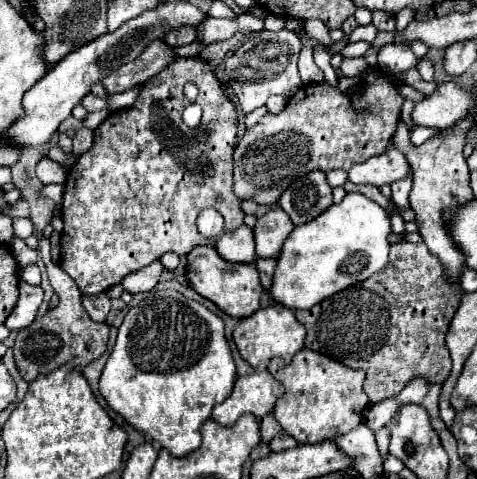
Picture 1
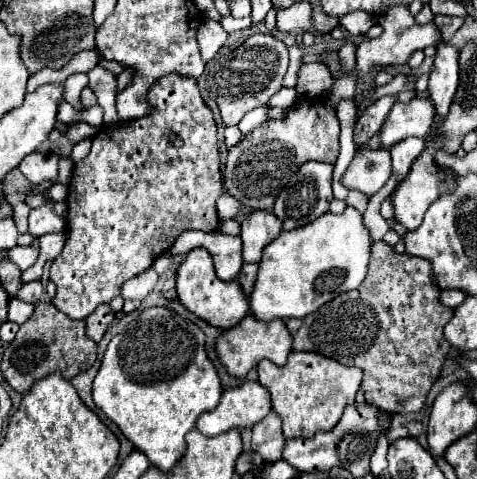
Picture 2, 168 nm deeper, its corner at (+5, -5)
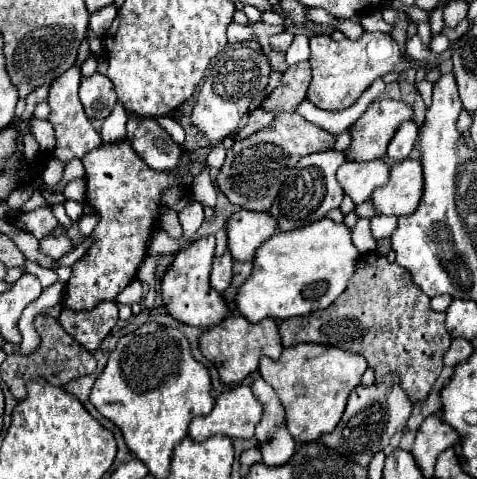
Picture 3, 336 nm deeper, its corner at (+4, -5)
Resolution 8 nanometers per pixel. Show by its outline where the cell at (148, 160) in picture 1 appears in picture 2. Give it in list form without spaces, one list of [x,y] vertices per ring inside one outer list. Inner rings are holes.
[[[163,75],[163,79],[159,79],[159,83],[155,83],[155,87],[151,87],[147,101],[151,103],[149,115],[139,117],[139,119],[131,119],[121,125],[103,125],[93,137],[93,145],[91,145],[89,155],[81,163],[75,163],[75,167],[73,167],[73,175],[69,181],[69,193],[67,193],[67,225],[65,225],[67,241],[65,241],[61,255],[51,263],[51,269],[49,269],[49,279],[57,287],[57,295],[53,299],[53,305],[59,307],[59,311],[63,311],[71,319],[85,319],[97,305],[109,303],[113,297],[117,297],[121,285],[127,279],[149,269],[159,255],[163,255],[165,251],[171,249],[171,245],[175,243],[175,239],[183,231],[197,229],[197,231],[205,231],[205,233],[215,233],[221,225],[219,213],[215,207],[217,199],[223,195],[223,175],[221,175],[221,167],[219,167],[217,121],[215,121],[213,111],[207,107],[207,103],[203,101],[203,97],[199,93],[197,79],[187,79],[181,75]]]

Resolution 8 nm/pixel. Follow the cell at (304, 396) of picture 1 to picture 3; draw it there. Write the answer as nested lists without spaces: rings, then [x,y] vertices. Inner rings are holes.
[[[302,343],[300,347],[284,349],[276,361],[270,357],[260,359],[258,371],[262,379],[278,393],[286,409],[286,421],[292,437],[298,443],[306,443],[334,431],[346,409],[346,399],[350,391],[360,385],[360,377],[366,367],[366,359],[362,355],[354,355],[352,351],[332,345]]]

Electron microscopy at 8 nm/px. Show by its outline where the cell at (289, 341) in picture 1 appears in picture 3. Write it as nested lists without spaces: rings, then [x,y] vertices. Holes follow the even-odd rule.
[[[236,313],[228,315],[222,323],[214,327],[206,327],[198,339],[198,347],[202,355],[216,365],[220,381],[224,385],[240,383],[244,377],[254,373],[258,369],[258,361],[262,355],[278,359],[282,353],[280,331],[274,319],[264,319],[260,323],[248,323],[242,315],[236,315]]]

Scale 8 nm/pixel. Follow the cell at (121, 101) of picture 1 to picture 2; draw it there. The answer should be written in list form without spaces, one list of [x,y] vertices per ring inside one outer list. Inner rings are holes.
[[[207,19],[205,23],[201,23],[201,27],[197,31],[197,43],[199,43],[199,51],[201,51],[205,63],[215,57],[215,53],[223,47],[225,39],[227,39],[227,33],[219,25],[219,21]]]

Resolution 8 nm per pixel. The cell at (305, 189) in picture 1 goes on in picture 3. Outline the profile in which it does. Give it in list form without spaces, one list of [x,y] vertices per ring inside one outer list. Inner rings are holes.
[[[322,151],[306,155],[296,163],[296,167],[290,171],[288,179],[282,183],[274,205],[270,207],[270,215],[278,221],[280,231],[292,231],[298,227],[306,227],[308,223],[314,223],[322,219],[330,209],[340,207],[344,191],[336,181],[336,169],[346,161],[342,151]]]

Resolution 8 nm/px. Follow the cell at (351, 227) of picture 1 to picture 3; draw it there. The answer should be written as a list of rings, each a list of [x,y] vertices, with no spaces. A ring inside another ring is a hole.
[[[328,217],[314,221],[306,227],[288,231],[288,233],[274,233],[270,239],[264,241],[256,249],[254,263],[252,263],[252,275],[242,283],[242,287],[236,291],[234,305],[242,317],[246,317],[250,323],[258,323],[266,317],[272,317],[276,321],[298,317],[298,315],[310,315],[318,309],[326,309],[330,303],[336,301],[336,297],[346,289],[348,279],[356,271],[358,263],[358,249],[352,245],[352,231],[344,223],[334,223]]]

